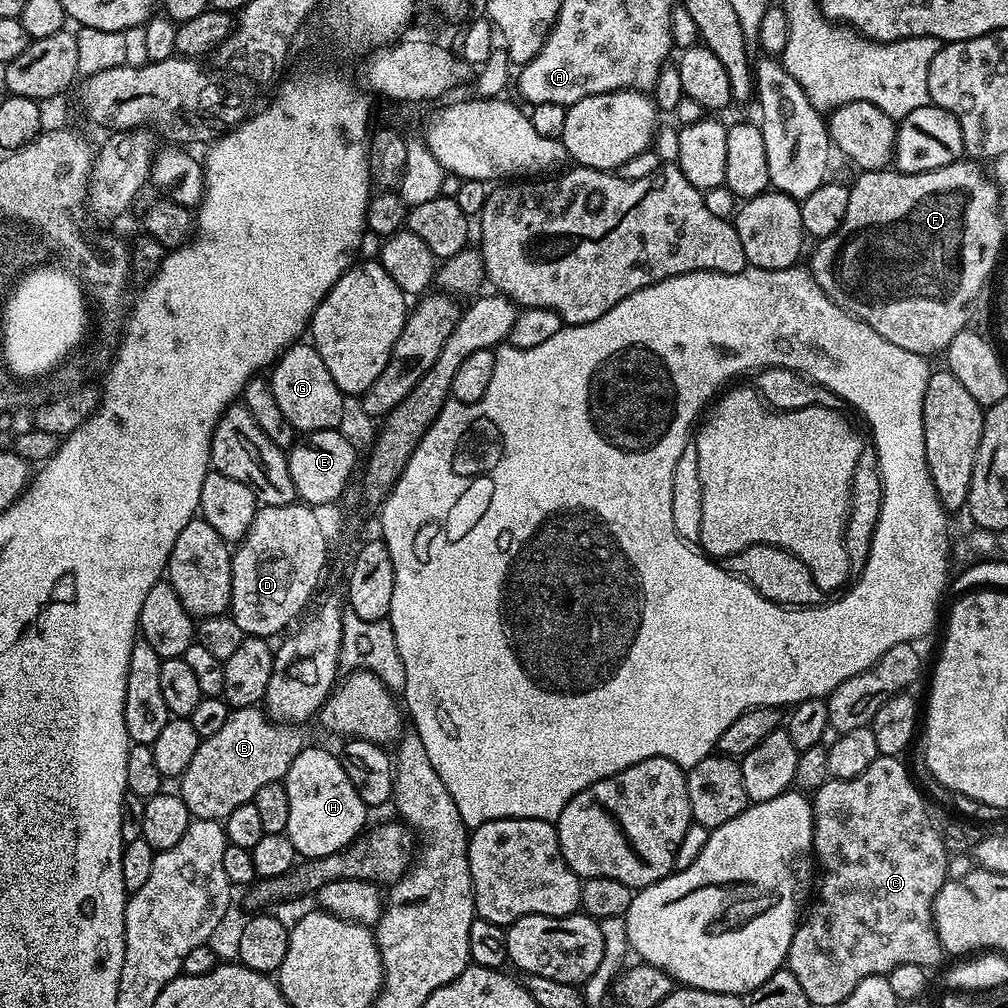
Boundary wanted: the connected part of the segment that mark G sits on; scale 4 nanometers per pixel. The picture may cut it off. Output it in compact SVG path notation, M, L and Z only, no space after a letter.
M297 342L285 350L270 369L270 383L282 415L297 433L307 434L341 427L340 423L344 420L345 393L340 391L334 378L330 378L330 370L326 370L322 354L318 354L311 342Z

